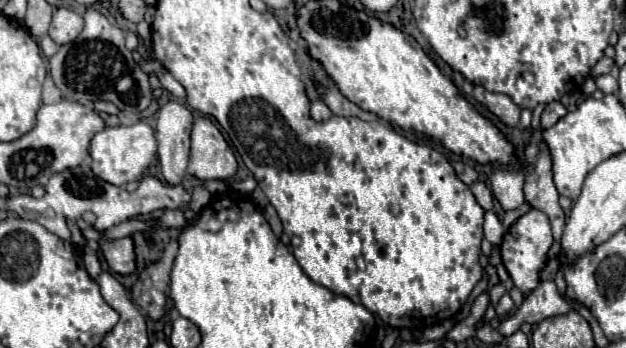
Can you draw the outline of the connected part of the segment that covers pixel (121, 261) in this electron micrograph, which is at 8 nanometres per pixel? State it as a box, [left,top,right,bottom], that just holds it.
[99,237,135,273]

